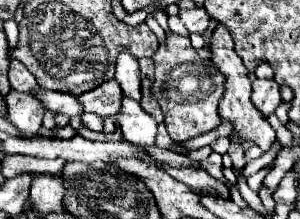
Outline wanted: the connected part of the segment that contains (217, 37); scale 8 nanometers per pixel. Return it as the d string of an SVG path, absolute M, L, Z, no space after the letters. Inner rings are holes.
M218 24L212 32L212 38L210 38L210 52L212 52L212 58L210 58L210 66L216 68L222 76L224 76L224 94L222 94L222 100L218 104L218 110L220 110L220 116L230 120L234 124L234 130L240 132L240 140L232 142L230 148L228 148L228 154L234 162L234 170L236 174L246 166L246 160L244 160L244 150L242 150L242 142L244 140L252 140L256 142L264 152L272 146L274 138L276 138L276 132L274 128L268 124L266 116L260 116L260 112L256 112L256 106L252 104L250 100L250 92L252 92L252 86L250 86L250 78L248 78L248 70L246 66L242 64L240 56L236 56L234 48L232 48L232 36L228 34L228 28L224 28L224 24Z

